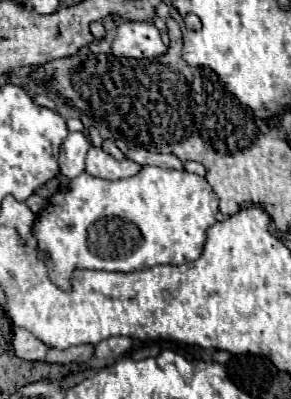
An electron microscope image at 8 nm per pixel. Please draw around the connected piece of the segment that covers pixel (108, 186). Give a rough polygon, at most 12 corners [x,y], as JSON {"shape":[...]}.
{"shape":[[143,166],[39,212],[51,280],[195,262],[217,194]]}

